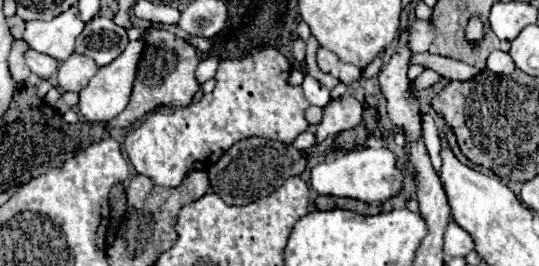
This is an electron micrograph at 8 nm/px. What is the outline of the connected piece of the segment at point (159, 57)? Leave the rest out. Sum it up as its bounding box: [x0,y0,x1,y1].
[108,29,200,127]

